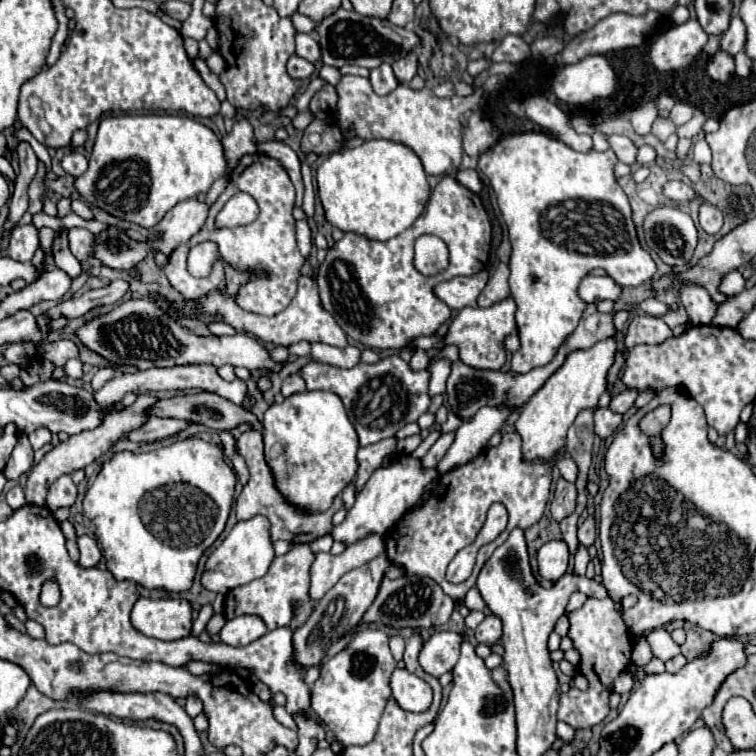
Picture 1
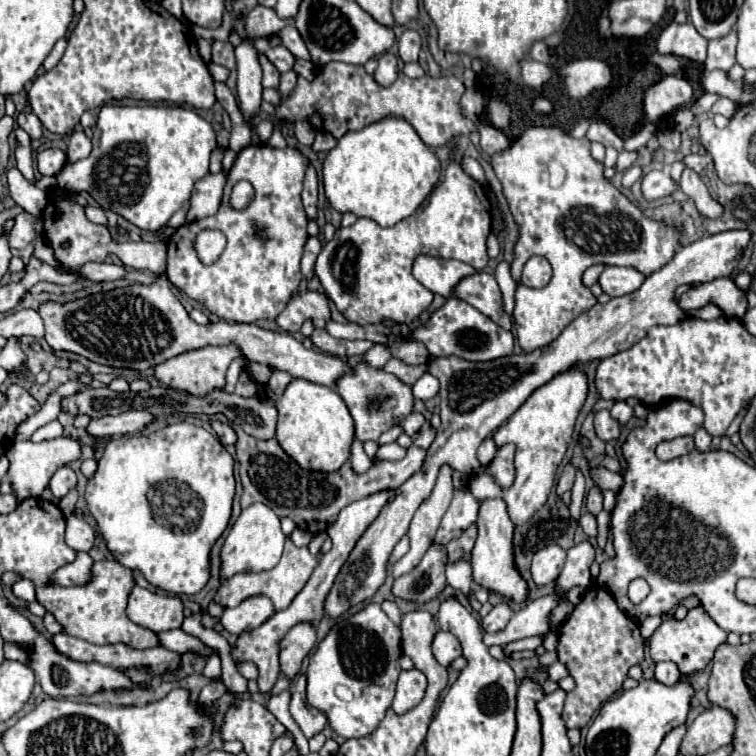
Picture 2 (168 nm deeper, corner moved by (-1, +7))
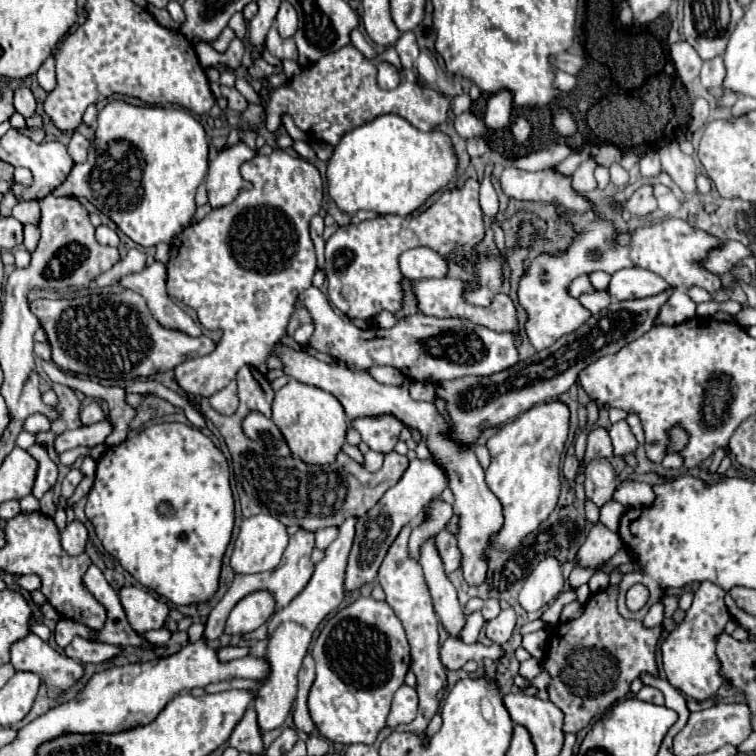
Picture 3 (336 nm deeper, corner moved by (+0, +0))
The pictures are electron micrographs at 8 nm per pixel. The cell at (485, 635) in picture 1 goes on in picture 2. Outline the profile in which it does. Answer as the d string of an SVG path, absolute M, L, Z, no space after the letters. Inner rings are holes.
M501 602L483 618L481 626L483 626L485 632L499 632L499 630L503 630L507 626L511 616L513 616L513 610L509 608L509 604Z

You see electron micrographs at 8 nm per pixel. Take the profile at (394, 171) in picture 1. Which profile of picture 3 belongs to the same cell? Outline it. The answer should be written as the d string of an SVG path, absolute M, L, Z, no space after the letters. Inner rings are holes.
M388 113L380 115L370 123L356 127L346 133L334 149L334 155L328 161L328 193L344 213L356 213L360 209L378 211L380 215L410 215L416 211L430 195L446 187L454 177L458 167L458 157L454 153L452 139L444 131L418 131L400 115Z

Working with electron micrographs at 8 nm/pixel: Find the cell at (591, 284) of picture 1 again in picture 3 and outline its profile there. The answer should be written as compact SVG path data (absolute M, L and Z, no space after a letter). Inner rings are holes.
M640 267L620 269L612 275L612 281L610 281L610 295L618 301L652 297L658 293L664 293L666 289L670 289L670 285L662 277Z

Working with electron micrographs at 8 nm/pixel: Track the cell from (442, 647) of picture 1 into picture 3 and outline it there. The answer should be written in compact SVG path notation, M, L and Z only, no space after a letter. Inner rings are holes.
M448 637L446 643L440 649L440 661L446 669L462 669L462 665L470 659L482 663L482 659L494 659L498 661L504 655L500 645L482 645L482 643L472 643L466 645L456 637Z

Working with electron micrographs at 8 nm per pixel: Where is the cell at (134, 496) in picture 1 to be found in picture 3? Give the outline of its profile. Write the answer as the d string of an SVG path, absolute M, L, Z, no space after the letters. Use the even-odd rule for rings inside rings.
M160 423L160 425L150 425L144 431L140 431L136 437L128 437L120 445L106 447L104 455L96 461L96 477L92 491L88 493L88 503L86 503L86 517L94 525L98 539L102 541L104 549L120 561L120 565L144 587L156 591L158 595L166 597L174 605L192 605L192 603L204 603L208 601L216 591L218 591L218 579L220 579L220 569L222 569L222 557L226 553L226 547L232 537L232 527L234 527L234 499L232 499L232 489L230 489L230 471L224 453L196 427L184 425L184 423Z

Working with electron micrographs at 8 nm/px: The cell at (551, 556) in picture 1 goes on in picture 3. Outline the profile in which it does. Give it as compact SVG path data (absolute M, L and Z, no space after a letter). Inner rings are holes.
M548 557L526 579L526 585L520 591L520 605L528 613L540 611L544 605L548 605L562 593L562 587L564 577L560 563L554 557Z

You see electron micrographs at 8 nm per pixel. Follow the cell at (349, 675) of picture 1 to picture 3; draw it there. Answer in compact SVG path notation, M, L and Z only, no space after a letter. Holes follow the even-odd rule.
M358 597L352 605L340 609L336 615L332 615L326 621L324 629L320 631L320 635L312 645L312 657L316 661L316 681L310 689L308 709L320 735L332 743L342 743L342 745L352 745L352 743L372 745L380 729L386 727L390 701L396 689L404 683L404 675L410 669L408 639L392 607L386 601L376 601L372 597ZM344 689L346 697L350 695L354 699L352 705L344 703Z

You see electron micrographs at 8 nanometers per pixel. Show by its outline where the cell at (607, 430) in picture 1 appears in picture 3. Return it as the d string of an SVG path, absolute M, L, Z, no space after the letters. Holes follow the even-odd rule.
M594 427L588 435L584 465L588 465L592 459L598 459L598 457L612 457L612 445L610 445L608 431L602 429L602 427Z

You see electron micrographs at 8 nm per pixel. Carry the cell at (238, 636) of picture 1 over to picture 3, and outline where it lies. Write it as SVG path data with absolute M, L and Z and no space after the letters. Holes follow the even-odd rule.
M266 591L248 593L230 611L224 633L228 633L228 635L252 633L254 629L258 629L260 625L266 623L266 619L274 613L274 609L276 609L276 601L274 601L272 593L266 593Z

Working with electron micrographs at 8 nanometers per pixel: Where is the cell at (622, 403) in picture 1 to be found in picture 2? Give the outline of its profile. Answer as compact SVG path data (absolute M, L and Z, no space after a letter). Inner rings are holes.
M615 400L613 408L611 408L611 416L613 416L621 426L625 426L627 420L633 416L633 408L631 408L625 400Z

